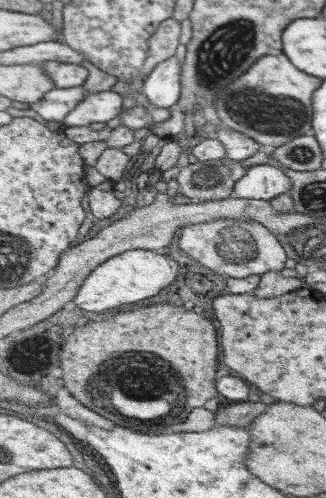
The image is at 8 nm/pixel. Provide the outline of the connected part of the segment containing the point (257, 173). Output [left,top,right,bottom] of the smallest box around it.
[234,164,292,200]

